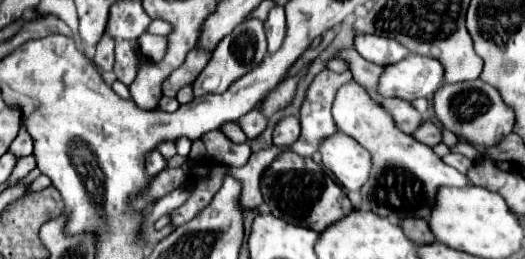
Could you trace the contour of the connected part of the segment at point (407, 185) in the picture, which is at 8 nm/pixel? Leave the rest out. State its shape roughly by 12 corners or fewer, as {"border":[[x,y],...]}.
{"border":[[354,79],[332,117],[372,155],[364,207],[428,219],[468,179],[400,131]]}

